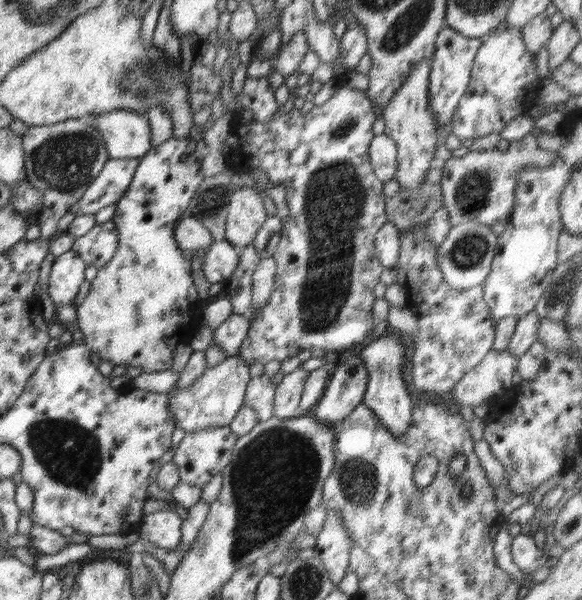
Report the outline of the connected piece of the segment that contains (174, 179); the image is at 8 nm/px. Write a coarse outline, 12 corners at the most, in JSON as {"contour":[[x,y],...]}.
{"contour":[[197,141],[151,148],[77,307],[114,366],[171,367],[203,310],[173,232],[204,181]]}

